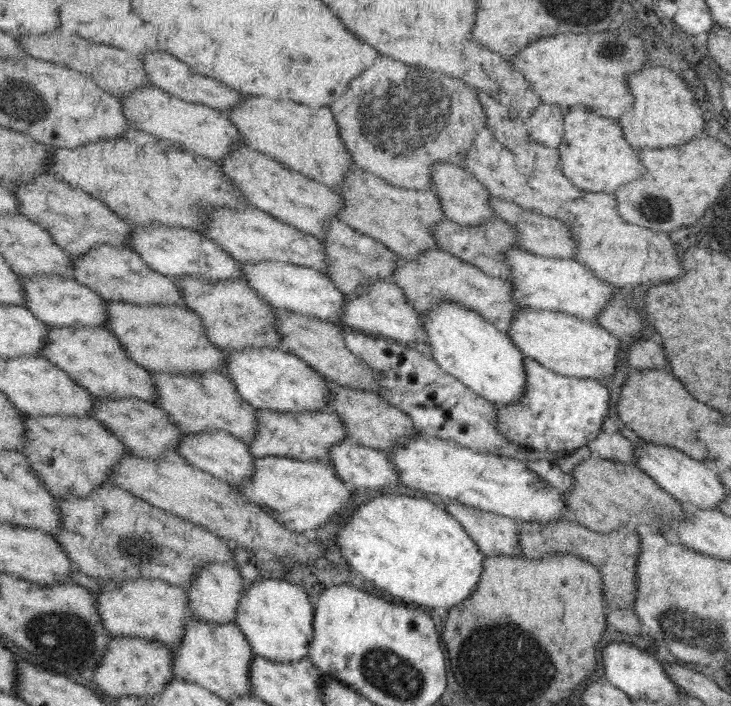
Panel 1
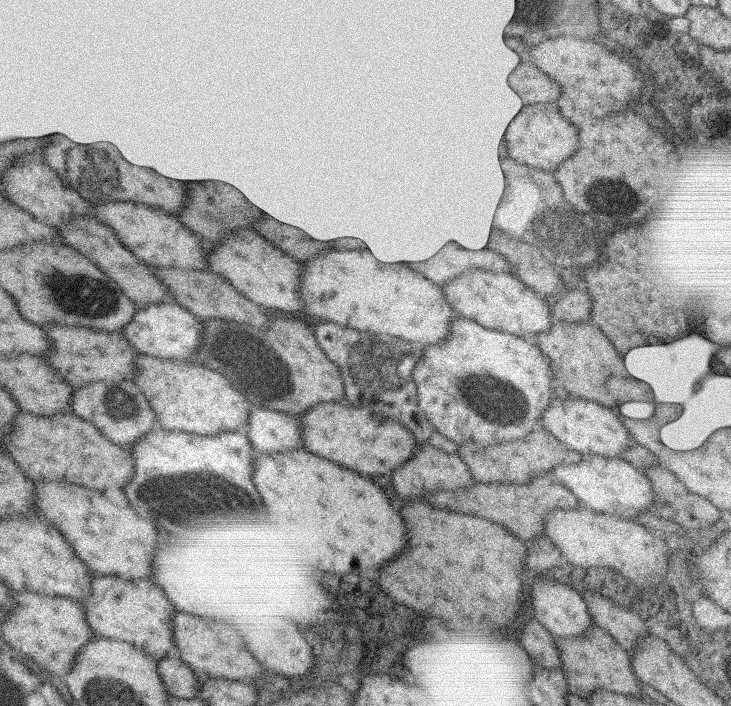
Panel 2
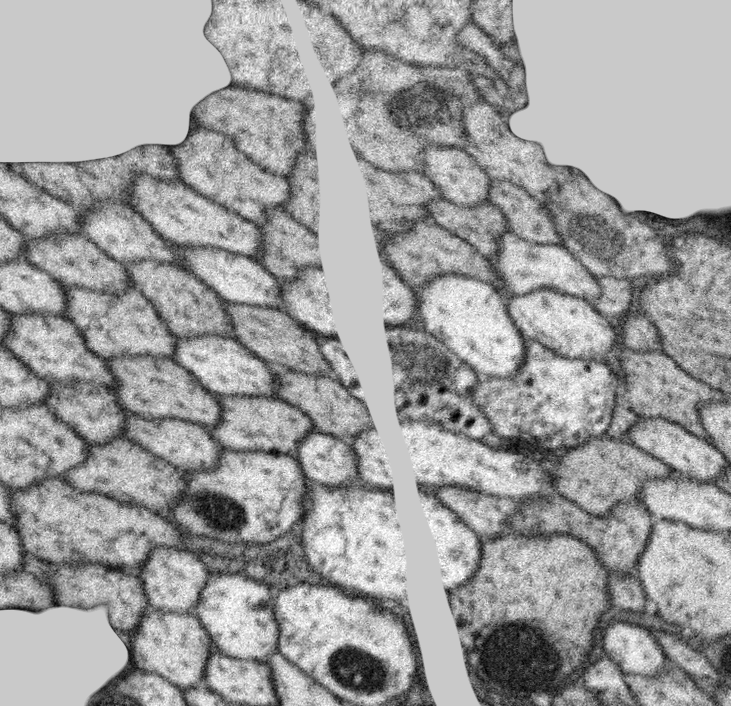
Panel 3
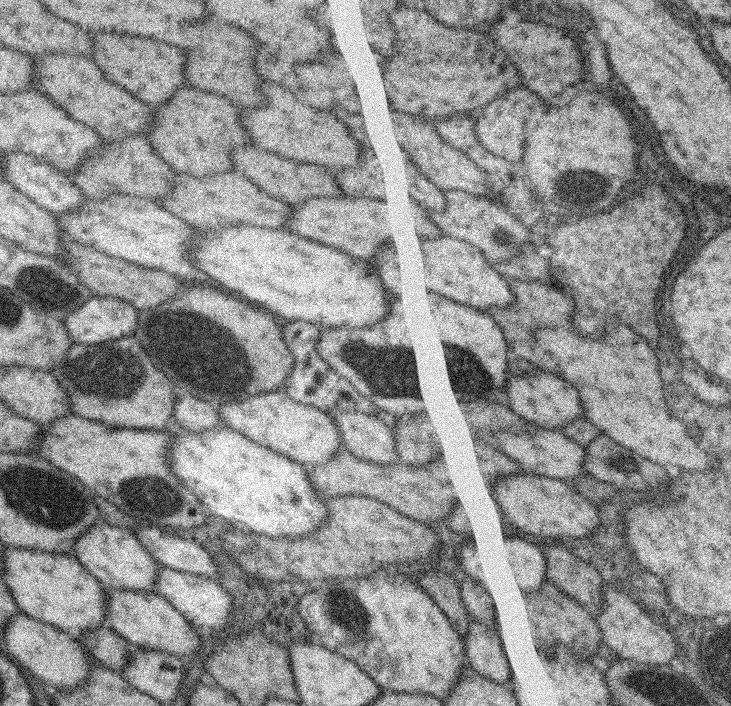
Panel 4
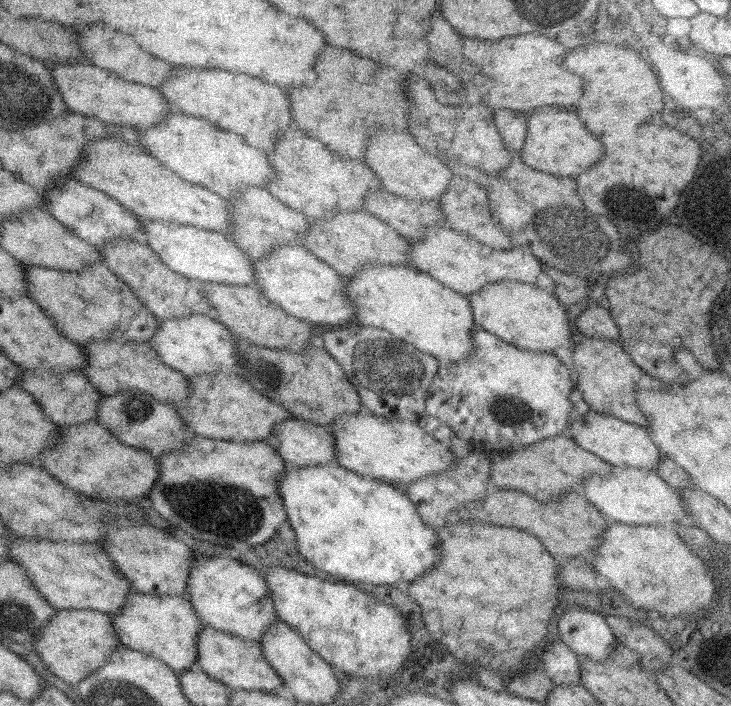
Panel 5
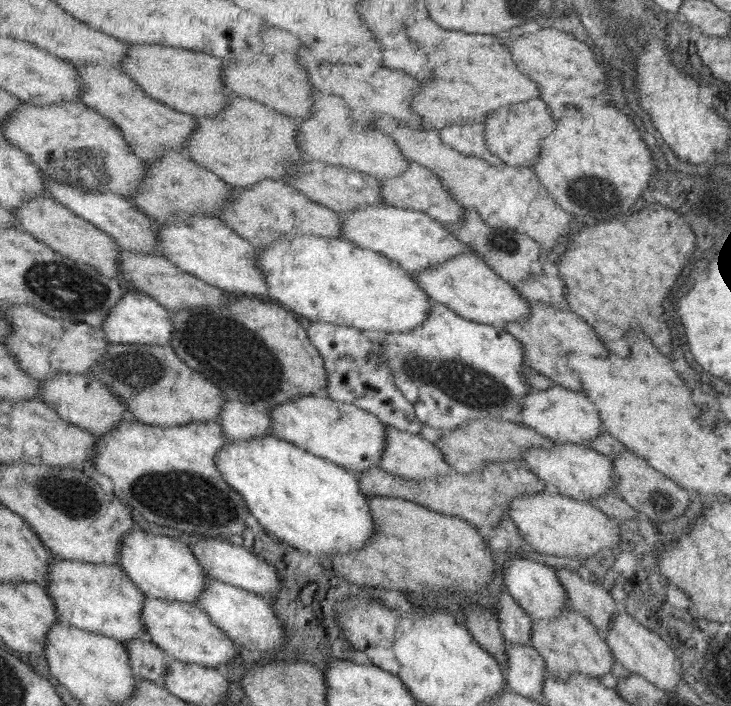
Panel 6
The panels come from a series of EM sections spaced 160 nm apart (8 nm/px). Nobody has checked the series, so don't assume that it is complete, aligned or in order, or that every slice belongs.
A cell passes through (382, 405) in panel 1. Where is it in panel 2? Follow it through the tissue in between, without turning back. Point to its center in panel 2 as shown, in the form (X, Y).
(281, 369)

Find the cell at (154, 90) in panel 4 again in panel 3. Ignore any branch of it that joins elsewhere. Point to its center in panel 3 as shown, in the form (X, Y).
(272, 131)

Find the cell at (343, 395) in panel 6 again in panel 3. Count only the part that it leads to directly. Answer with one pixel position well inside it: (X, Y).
(428, 382)

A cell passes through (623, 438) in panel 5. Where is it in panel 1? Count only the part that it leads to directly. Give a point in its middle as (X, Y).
(690, 482)

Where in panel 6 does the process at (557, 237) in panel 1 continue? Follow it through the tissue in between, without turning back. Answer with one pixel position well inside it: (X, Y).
(419, 188)

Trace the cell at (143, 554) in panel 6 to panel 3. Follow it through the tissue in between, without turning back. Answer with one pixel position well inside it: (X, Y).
(234, 610)

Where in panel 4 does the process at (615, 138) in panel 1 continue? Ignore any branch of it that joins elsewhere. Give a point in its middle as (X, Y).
(501, 126)

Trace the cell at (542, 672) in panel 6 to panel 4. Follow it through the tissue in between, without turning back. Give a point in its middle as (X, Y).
(483, 650)

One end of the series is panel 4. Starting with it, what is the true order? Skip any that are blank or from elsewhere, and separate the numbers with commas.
4, 6, 2, 5, 3, 1

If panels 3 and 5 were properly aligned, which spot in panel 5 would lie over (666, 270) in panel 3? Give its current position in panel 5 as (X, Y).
(653, 273)

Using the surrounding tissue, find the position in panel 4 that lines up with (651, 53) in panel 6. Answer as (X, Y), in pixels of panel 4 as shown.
(664, 49)

